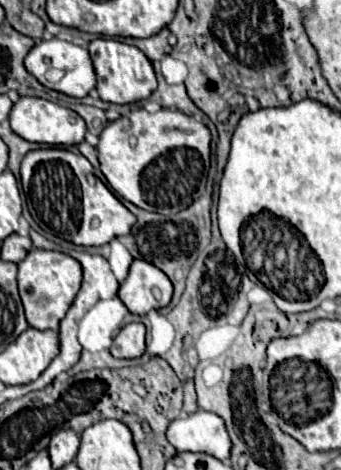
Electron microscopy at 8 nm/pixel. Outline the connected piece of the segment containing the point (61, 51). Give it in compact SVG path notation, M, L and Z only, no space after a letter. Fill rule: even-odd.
M51 38L51 40L43 40L43 42L35 44L31 48L31 52L27 54L27 58L25 58L25 68L43 86L47 86L51 90L57 90L57 92L63 92L63 94L73 96L73 98L87 96L95 88L95 82L97 82L95 80L95 70L93 70L93 64L91 64L87 48L75 46L75 44L59 40L59 38ZM53 72L61 72L61 78L53 80Z

